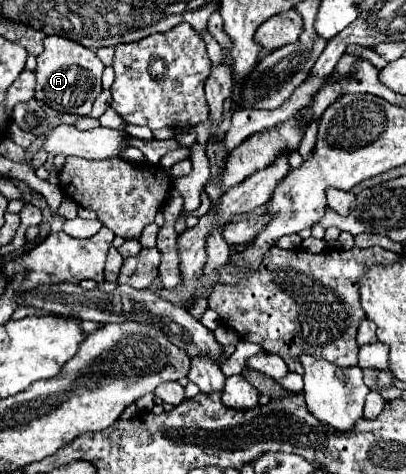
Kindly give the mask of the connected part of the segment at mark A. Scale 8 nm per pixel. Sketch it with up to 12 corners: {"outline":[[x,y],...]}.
{"outline":[[47,36],[35,98],[87,116],[103,62],[81,44]]}

